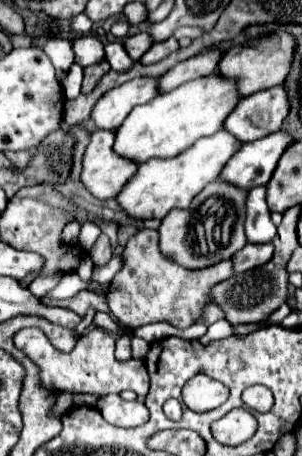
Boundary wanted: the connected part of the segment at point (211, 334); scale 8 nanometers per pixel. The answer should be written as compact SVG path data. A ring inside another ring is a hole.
M216 321L216 323L212 323L212 325L206 325L208 330L207 333L199 338L199 341L202 341L202 343L209 343L212 340L217 339L224 339L233 334L233 328L228 327L228 325L231 325L229 322L224 323L224 331L220 331L220 321Z

